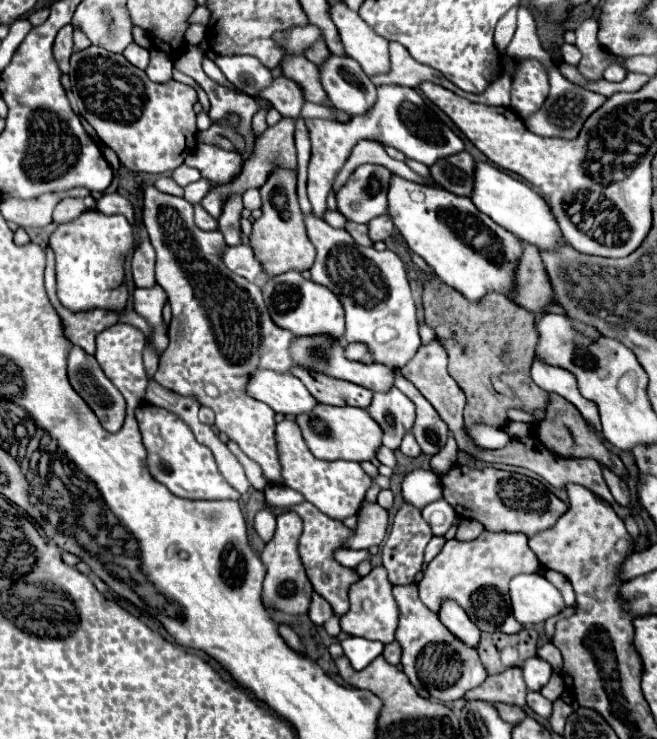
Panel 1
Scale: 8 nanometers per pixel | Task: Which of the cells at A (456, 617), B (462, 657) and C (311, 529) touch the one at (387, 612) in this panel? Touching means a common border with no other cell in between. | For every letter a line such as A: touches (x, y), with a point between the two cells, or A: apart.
A: apart
B: touches (399, 611)
C: touches (348, 604)

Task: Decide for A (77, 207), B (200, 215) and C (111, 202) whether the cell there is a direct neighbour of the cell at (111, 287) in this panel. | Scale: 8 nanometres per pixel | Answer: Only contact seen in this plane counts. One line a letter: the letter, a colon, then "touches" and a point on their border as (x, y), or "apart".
A: touches (72, 219)
B: apart
C: touches (115, 214)

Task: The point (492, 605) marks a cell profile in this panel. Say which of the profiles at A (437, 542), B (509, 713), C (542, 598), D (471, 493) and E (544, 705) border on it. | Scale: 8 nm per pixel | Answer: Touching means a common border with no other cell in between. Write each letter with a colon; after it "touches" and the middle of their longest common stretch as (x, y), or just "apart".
A: touches (439, 551)
B: apart
C: touches (510, 597)
D: touches (508, 531)
E: apart

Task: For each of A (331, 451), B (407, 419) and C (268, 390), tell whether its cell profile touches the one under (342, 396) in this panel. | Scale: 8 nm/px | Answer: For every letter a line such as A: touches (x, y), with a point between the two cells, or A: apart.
A: touches (342, 406)
B: touches (371, 399)
C: touches (305, 386)

